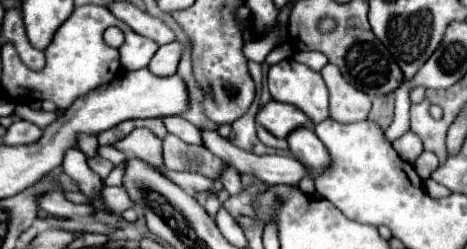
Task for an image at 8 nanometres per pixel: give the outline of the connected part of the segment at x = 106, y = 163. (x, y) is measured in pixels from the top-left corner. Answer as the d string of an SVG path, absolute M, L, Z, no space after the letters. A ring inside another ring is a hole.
M96 156L96 158L90 158L88 160L88 166L104 180L108 174L110 174L110 170L114 168L114 164L110 164L110 160L106 160L106 158L102 158L102 156Z

